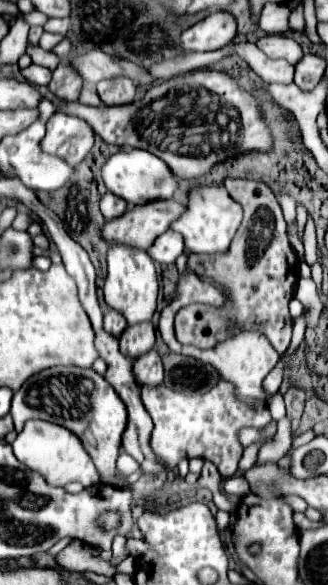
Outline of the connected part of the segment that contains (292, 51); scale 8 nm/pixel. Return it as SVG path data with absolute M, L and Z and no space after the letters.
M262 36L256 46L268 56L268 58L284 58L290 64L300 62L302 54L302 46L288 36Z

